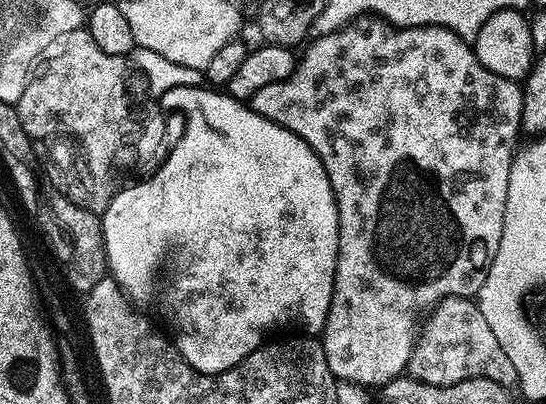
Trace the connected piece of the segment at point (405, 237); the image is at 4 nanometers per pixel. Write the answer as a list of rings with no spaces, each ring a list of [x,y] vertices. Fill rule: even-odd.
[[[360,16],[340,30],[319,34],[316,39],[316,42],[311,40],[306,43],[302,51],[304,54],[298,55],[295,71],[291,75],[285,80],[277,80],[277,84],[261,88],[261,92],[249,99],[249,105],[261,116],[273,120],[273,124],[283,126],[305,140],[329,176],[339,213],[339,259],[335,269],[333,300],[321,331],[325,360],[329,360],[329,368],[338,381],[382,388],[386,382],[400,377],[406,371],[421,315],[430,311],[443,298],[471,298],[478,295],[481,284],[485,284],[489,264],[497,252],[497,244],[501,244],[511,161],[515,159],[515,141],[521,138],[523,125],[523,88],[514,78],[489,72],[489,68],[477,60],[474,49],[464,39],[440,26],[393,26],[378,16]]]

